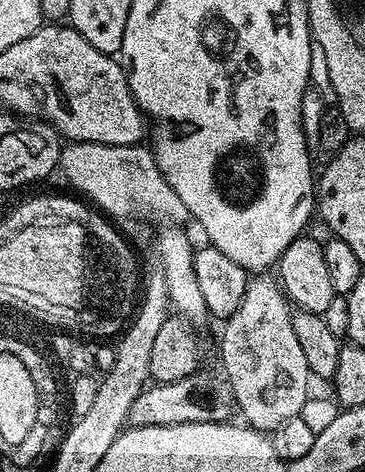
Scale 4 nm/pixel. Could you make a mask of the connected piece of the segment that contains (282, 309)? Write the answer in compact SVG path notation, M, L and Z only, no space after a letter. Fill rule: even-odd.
M259 273L248 278L241 305L222 324L223 336L219 339L222 374L233 385L237 411L247 418L246 426L264 433L275 431L285 421L297 417L312 390L313 376L294 332L292 314L293 304L278 278Z

